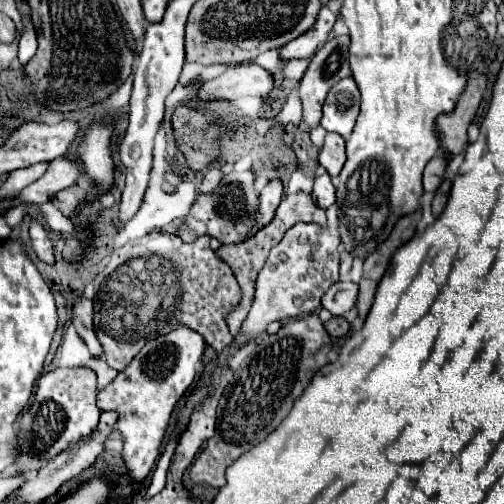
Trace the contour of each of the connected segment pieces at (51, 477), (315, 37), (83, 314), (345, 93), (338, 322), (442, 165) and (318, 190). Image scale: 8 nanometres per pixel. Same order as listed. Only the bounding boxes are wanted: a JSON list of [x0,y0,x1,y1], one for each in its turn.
[[14,411,118,503],[282,5,336,59],[72,299,102,357],[320,77,360,139],[324,317,350,337],[422,153,446,191],[312,173,336,209]]

